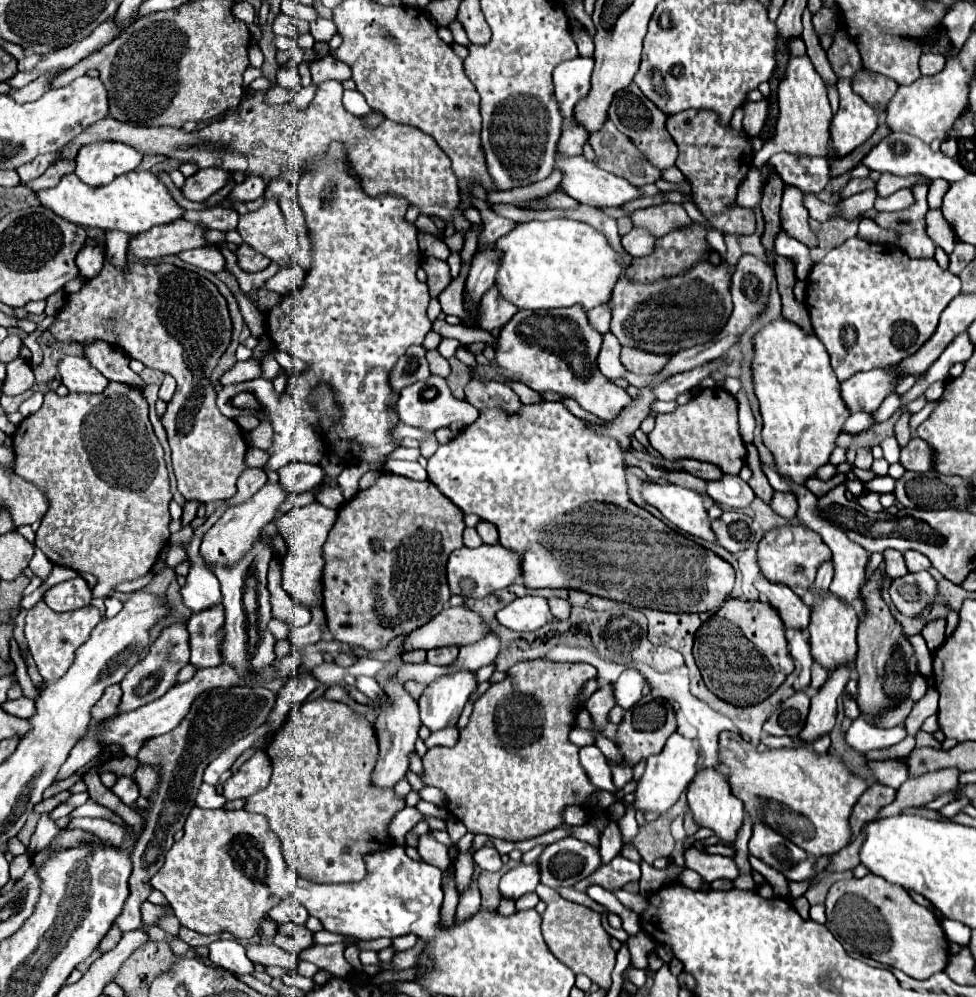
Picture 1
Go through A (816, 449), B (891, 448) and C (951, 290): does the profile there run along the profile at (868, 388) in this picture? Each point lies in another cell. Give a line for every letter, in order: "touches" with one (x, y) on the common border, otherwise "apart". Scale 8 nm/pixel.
A: touches (843, 399)
B: apart
C: touches (868, 369)

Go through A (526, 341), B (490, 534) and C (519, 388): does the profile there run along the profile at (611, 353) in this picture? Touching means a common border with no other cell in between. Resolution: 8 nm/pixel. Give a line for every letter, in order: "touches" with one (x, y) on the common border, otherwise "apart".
A: touches (596, 358)
B: apart
C: apart

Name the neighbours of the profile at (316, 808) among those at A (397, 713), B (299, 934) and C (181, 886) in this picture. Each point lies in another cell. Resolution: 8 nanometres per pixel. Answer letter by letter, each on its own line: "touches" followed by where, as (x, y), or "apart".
A: touches (377, 761)
B: apart
C: touches (267, 827)

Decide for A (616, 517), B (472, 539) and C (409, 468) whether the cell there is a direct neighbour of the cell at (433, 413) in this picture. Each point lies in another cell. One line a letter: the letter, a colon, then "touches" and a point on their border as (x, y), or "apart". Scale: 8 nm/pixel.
A: touches (475, 419)
B: apart
C: apart

